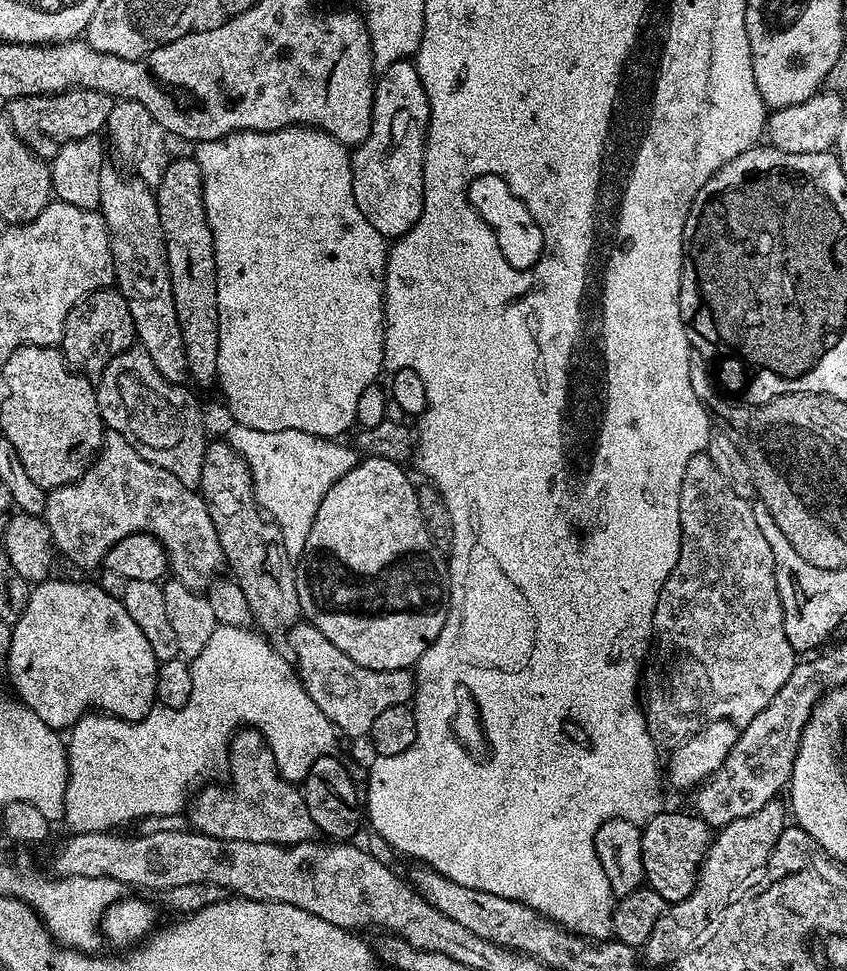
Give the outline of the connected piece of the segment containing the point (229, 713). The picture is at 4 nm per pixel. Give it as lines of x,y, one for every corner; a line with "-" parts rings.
248,626
217,627
206,650
191,657
194,690
184,708
165,710
156,706
145,720
139,722
119,720
117,716
107,714
89,714
72,725
72,737
66,740
68,785
62,820
72,827
73,833
106,832
119,829
119,824
127,820
140,820
143,816
172,816
183,808
185,811
194,789
204,782
199,780
214,775
220,763
223,760
225,763
234,733
245,726
251,726
266,737
276,765
280,767
280,775
285,780
300,782
307,777
318,755
316,728
327,729
328,719
305,690
297,669
293,665
291,668
287,658
275,652
259,631
252,630

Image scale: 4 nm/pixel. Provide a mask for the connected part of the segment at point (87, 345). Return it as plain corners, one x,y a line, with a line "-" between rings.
97,290
91,296
85,296
73,308
72,313
66,318
64,336
59,342
64,359
73,369
84,374
103,370
112,361
113,356
117,355
118,349
121,347
119,344
123,342
124,336
132,341
137,339
136,323
129,317
126,297
118,290
104,291

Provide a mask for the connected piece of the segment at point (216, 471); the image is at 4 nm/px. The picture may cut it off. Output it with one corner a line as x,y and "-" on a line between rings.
220,440
213,444
211,441
204,449
198,491
204,497
204,505
214,522
225,561
231,564
232,560
235,579
252,608
255,623
264,624
263,631
269,637
276,636
283,628
291,629
301,623
300,584
296,581
296,572
284,545
285,533
280,531
280,525
275,520
266,515
258,499
251,468
231,444

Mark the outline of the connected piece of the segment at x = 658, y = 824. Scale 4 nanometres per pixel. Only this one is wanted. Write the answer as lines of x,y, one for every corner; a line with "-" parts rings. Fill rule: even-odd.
661,811
643,825
640,841
644,847
645,857
660,867
664,880
651,882
650,888
661,896
669,905
684,900
696,889
696,881
700,875
701,864
708,854
710,845
710,827
707,821
696,814
687,816
684,812

